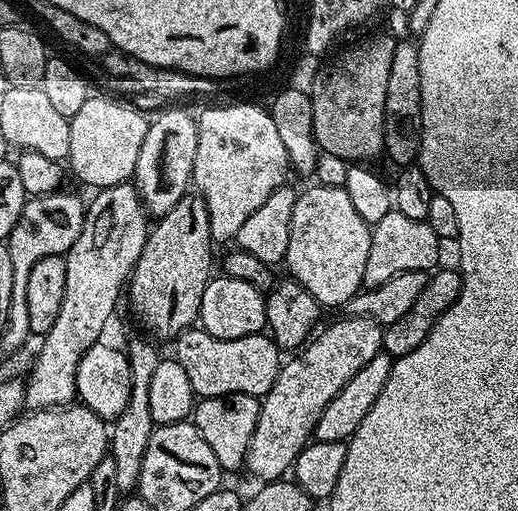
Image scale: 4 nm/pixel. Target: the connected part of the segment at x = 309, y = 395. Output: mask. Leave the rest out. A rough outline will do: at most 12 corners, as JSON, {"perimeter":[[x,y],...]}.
{"perimeter":[[370,317],[334,321],[261,398],[244,466],[277,481],[324,407],[382,352]]}

